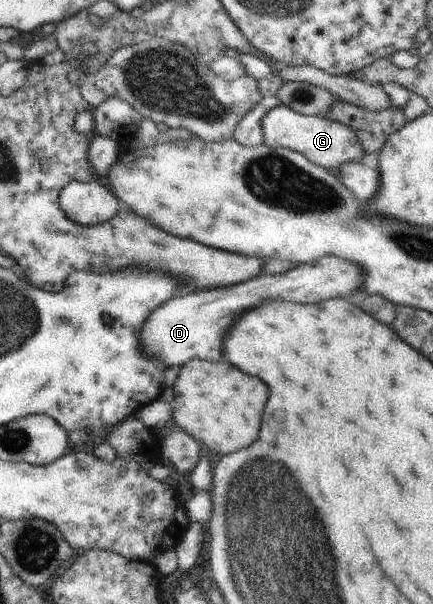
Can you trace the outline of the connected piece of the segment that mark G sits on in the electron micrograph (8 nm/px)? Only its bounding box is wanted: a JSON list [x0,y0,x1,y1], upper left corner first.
[261,104,367,172]

